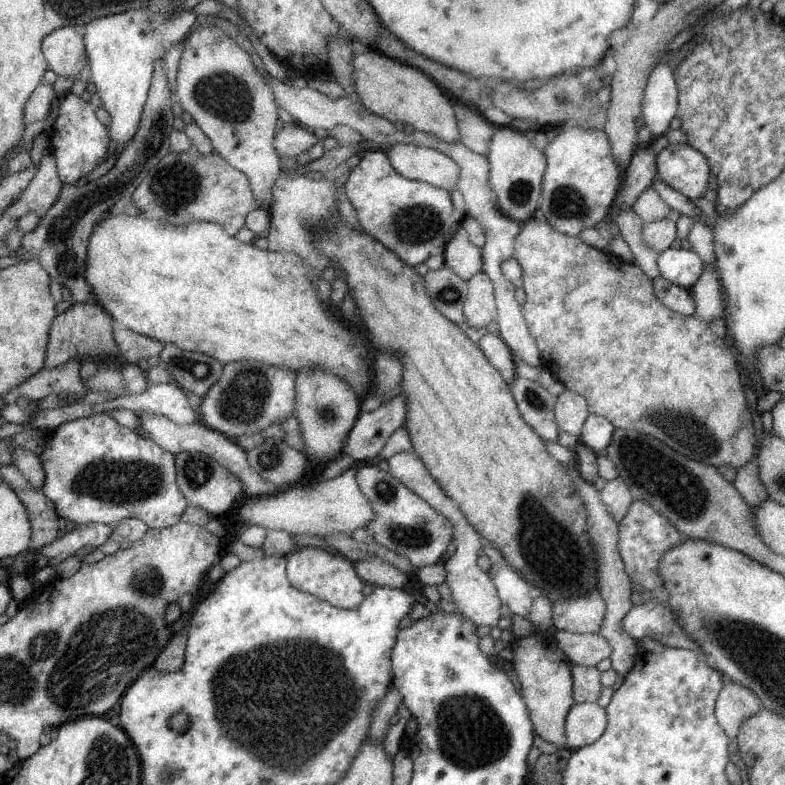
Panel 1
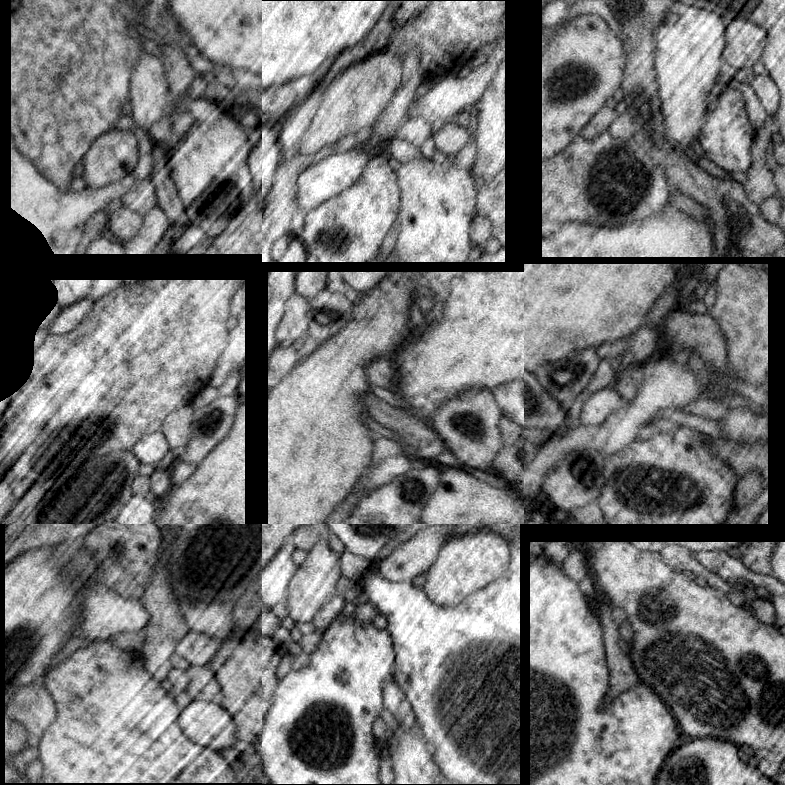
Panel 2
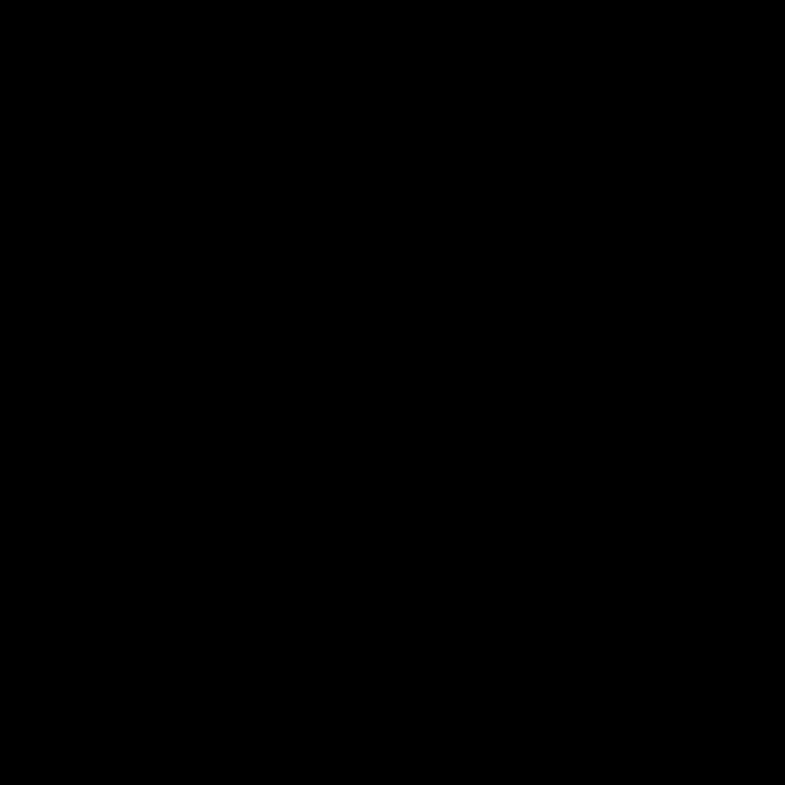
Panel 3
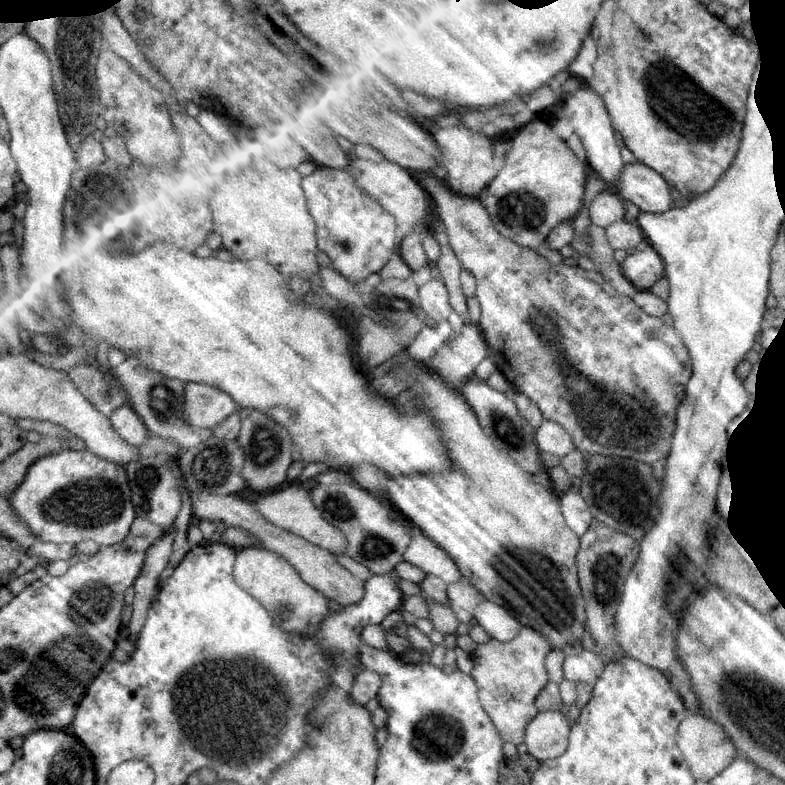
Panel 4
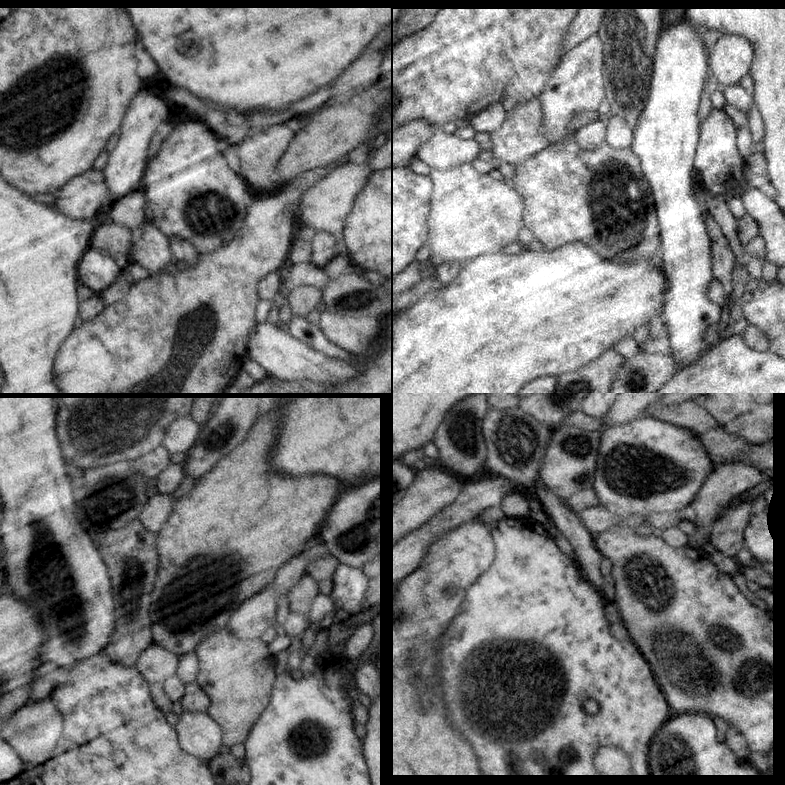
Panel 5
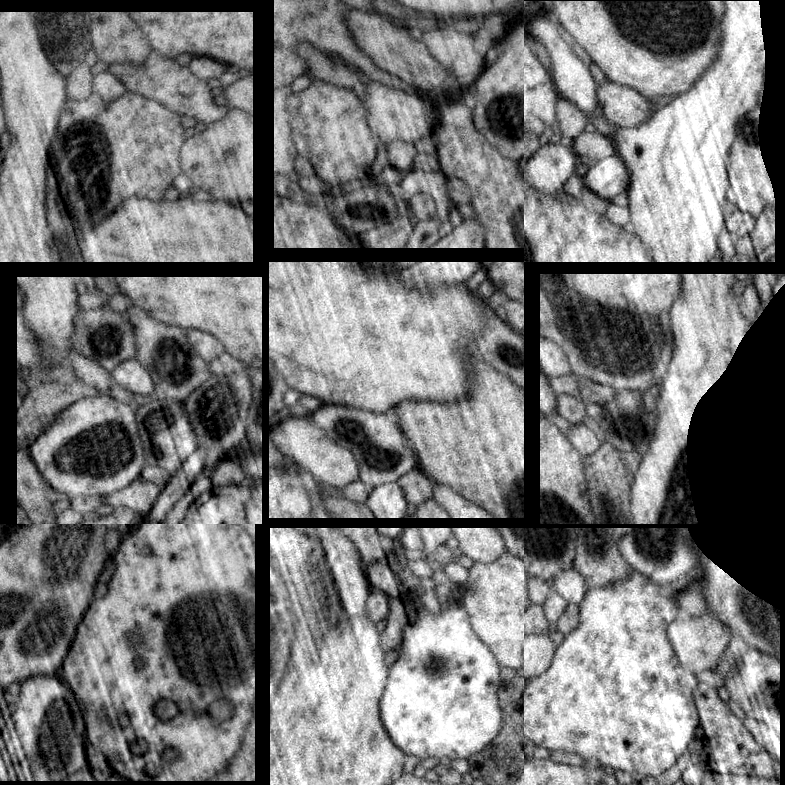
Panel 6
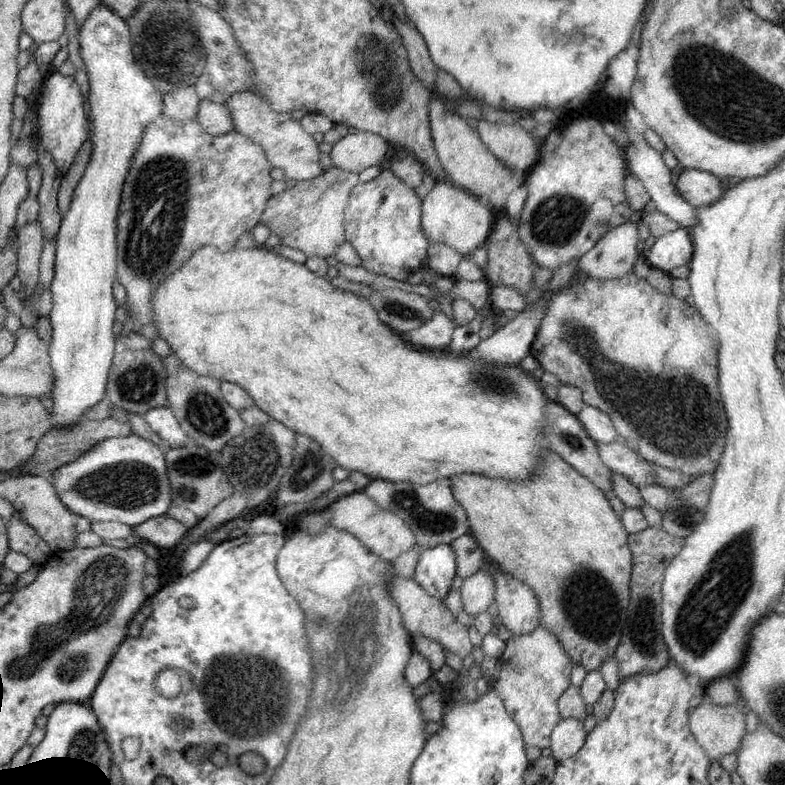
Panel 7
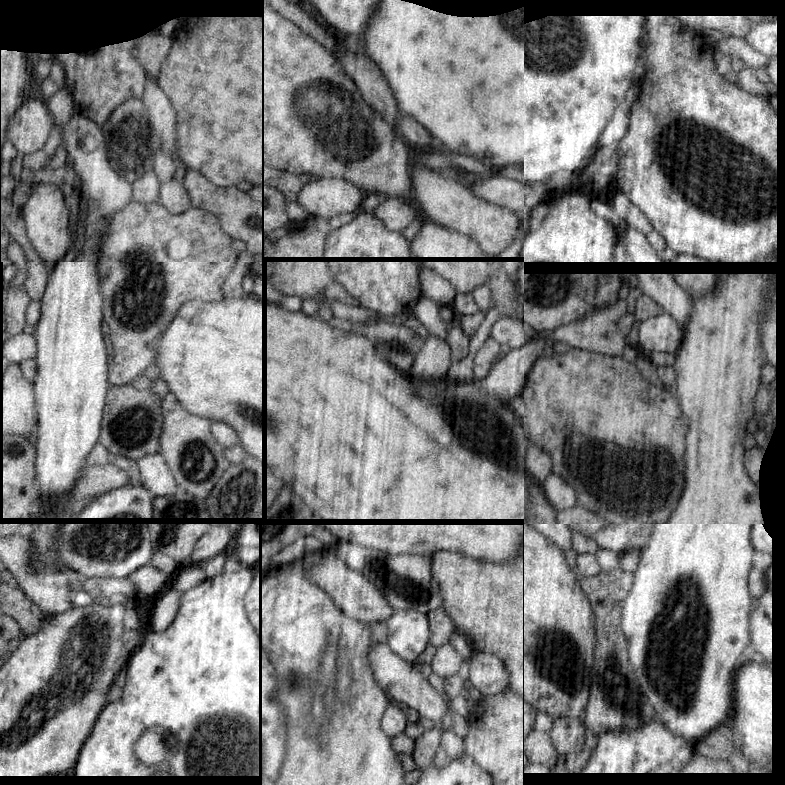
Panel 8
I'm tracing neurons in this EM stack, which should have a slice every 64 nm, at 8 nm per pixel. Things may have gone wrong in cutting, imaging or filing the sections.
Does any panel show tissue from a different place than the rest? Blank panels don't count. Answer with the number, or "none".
none

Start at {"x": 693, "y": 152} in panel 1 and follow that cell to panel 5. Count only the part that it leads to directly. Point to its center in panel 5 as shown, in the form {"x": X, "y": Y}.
{"x": 80, "y": 198}

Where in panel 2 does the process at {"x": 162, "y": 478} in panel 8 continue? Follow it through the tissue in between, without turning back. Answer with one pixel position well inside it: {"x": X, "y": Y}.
{"x": 601, "y": 404}

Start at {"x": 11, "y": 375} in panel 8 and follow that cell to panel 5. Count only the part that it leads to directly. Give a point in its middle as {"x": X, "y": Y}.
{"x": 732, "y": 372}

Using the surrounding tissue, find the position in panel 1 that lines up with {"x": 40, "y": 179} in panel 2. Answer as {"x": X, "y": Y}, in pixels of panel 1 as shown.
{"x": 754, "y": 195}

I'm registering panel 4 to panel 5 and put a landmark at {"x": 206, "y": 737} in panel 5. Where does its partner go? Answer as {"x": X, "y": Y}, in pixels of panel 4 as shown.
{"x": 537, "y": 738}

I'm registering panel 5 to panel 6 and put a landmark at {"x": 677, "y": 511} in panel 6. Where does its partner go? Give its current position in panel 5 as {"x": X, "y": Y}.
{"x": 67, "y": 593}

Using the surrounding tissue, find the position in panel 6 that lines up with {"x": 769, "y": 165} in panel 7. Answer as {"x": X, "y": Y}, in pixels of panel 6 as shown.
{"x": 701, "y": 81}

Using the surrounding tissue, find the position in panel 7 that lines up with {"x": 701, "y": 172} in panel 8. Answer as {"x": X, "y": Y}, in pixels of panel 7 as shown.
{"x": 715, "y": 98}

